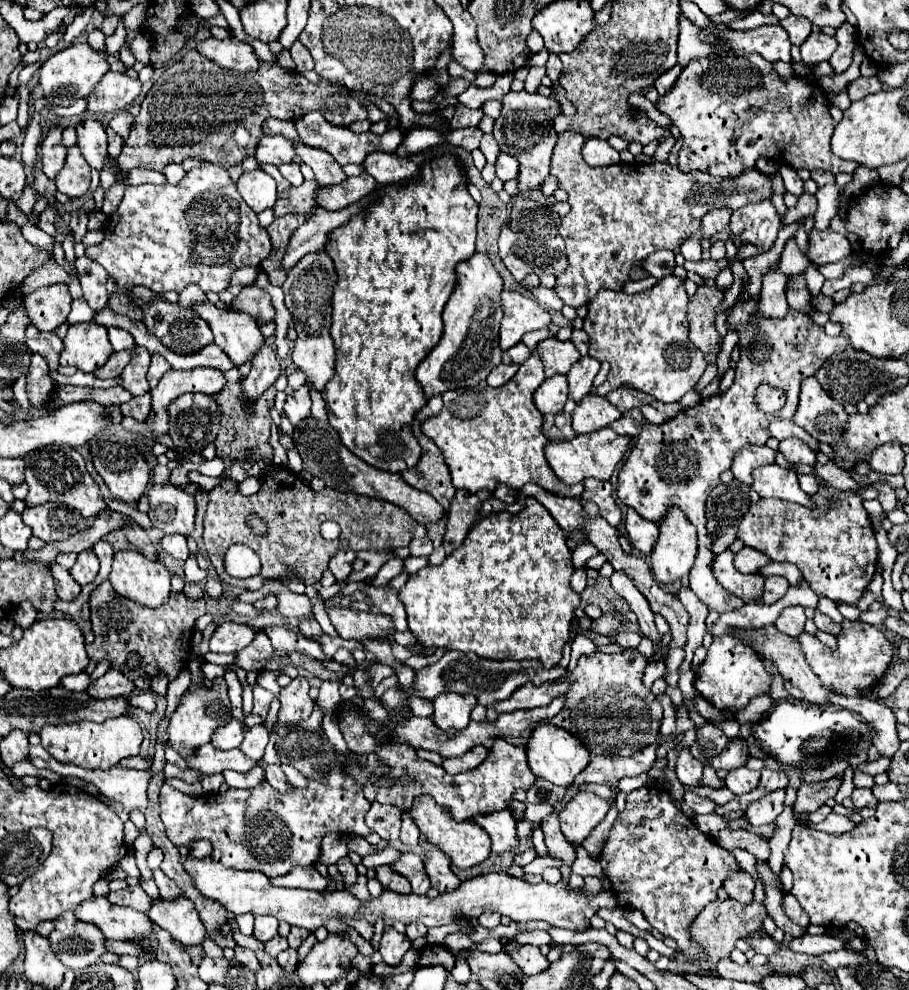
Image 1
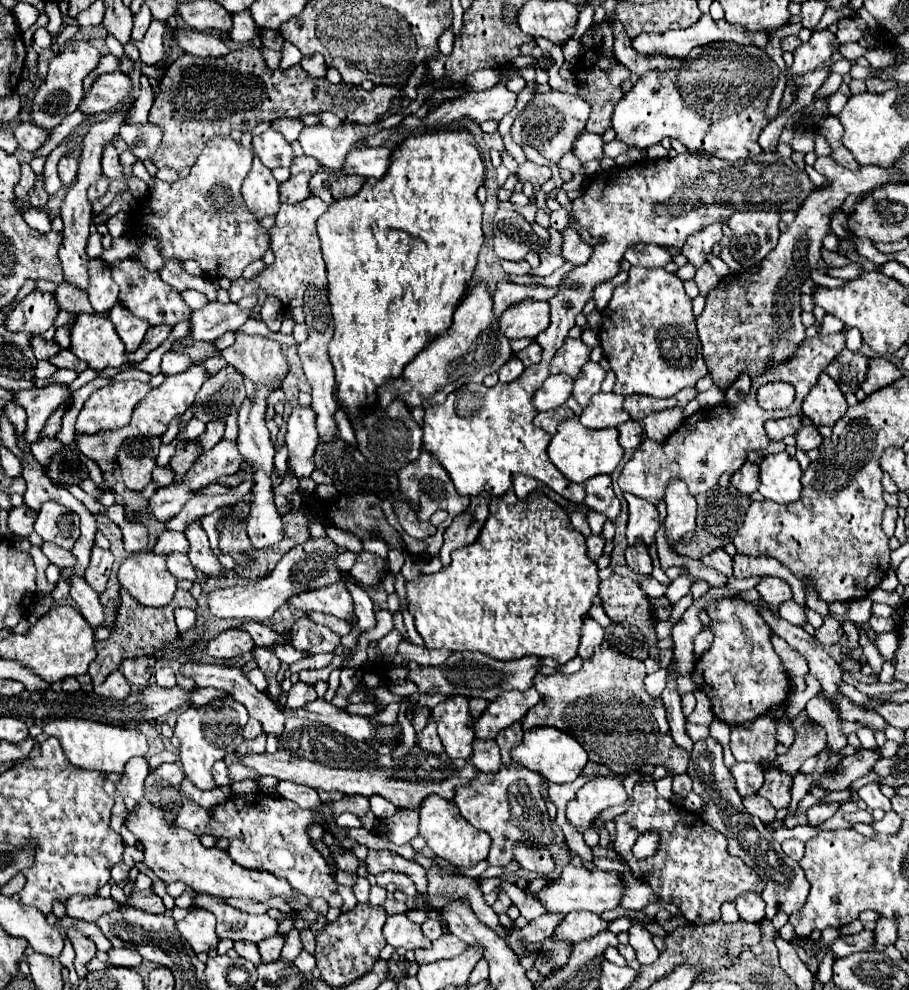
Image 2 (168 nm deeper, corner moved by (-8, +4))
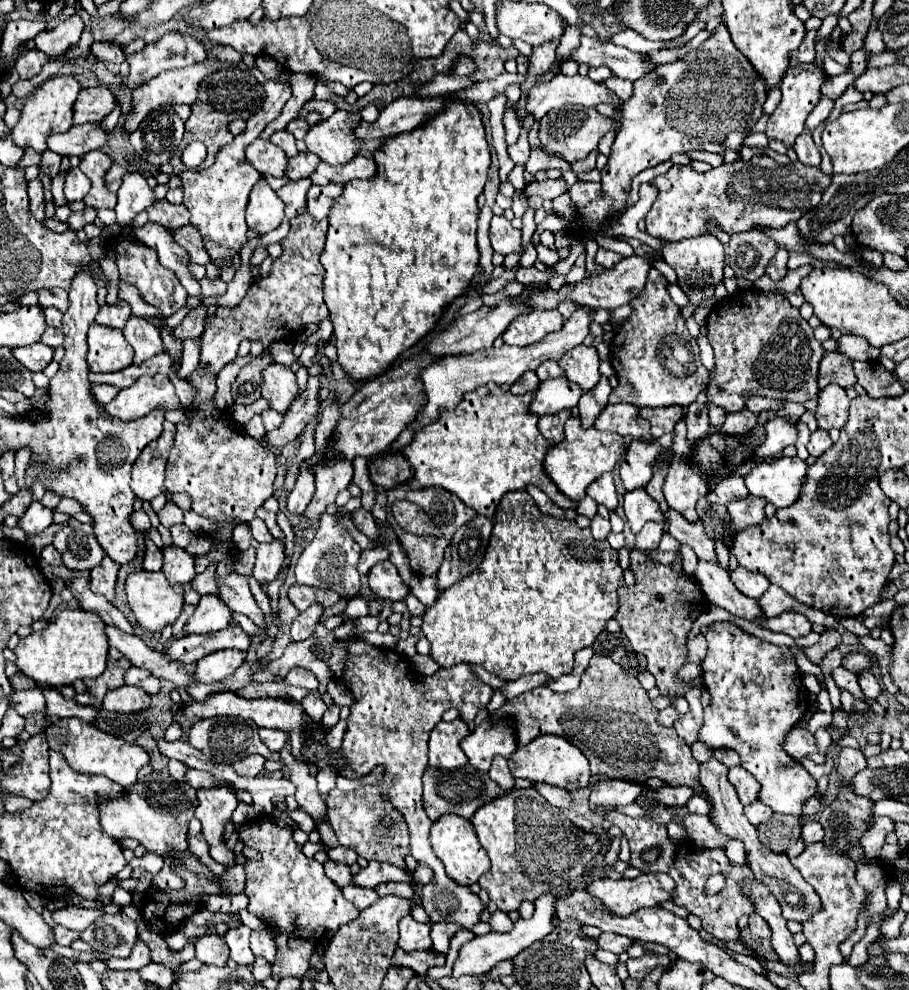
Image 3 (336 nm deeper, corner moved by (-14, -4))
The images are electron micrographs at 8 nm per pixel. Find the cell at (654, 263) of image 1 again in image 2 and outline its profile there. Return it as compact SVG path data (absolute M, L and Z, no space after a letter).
M636 244L632 248L626 250L624 258L632 264L632 266L644 266L644 268L662 268L666 266L672 256L662 248L662 246L656 246L656 244Z

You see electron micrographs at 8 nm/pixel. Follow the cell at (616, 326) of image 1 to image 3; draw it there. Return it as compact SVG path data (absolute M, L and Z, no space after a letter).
M652 268L642 292L630 300L632 314L610 342L610 364L616 370L618 386L610 404L628 402L634 406L688 406L708 386L708 370L700 360L696 340L686 328L680 306L668 294L668 280Z

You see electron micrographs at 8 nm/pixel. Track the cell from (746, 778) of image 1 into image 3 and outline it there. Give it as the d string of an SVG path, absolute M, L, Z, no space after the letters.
M742 766L730 768L728 780L736 786L738 798L740 798L740 802L742 802L744 806L746 806L746 804L752 804L754 800L758 800L758 782L756 782Z

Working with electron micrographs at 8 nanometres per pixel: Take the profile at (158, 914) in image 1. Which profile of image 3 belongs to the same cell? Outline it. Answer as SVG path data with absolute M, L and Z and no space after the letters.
M202 934L196 940L196 958L202 964L224 966L228 960L228 948L220 934Z

